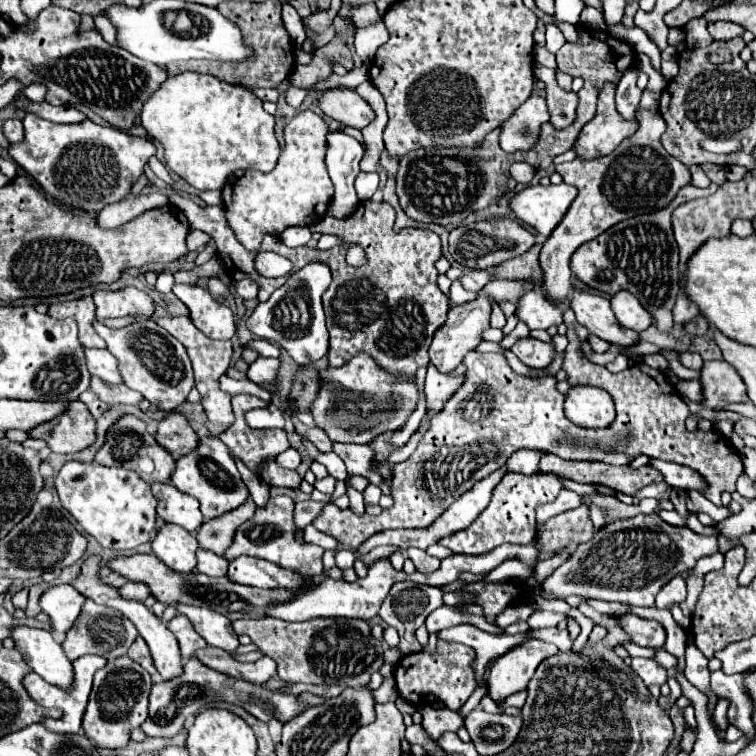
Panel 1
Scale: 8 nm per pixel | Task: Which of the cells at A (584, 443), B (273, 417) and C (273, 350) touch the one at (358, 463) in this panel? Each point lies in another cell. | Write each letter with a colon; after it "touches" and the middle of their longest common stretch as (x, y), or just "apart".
A: touches (391, 487)
B: apart
C: apart

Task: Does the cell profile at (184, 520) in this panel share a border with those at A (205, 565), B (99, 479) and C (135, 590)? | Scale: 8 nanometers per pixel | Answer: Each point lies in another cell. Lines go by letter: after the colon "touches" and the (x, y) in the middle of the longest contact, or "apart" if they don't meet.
A: apart
B: touches (155, 498)
C: apart

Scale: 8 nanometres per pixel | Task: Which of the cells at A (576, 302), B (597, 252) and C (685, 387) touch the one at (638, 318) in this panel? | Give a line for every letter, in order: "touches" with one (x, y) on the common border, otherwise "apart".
A: touches (618, 321)
B: touches (638, 301)
C: apart

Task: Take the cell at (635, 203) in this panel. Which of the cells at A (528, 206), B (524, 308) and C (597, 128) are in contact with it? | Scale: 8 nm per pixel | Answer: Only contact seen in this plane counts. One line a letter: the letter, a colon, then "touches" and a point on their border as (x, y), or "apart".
A: touches (568, 208)
B: touches (548, 300)
C: touches (615, 147)

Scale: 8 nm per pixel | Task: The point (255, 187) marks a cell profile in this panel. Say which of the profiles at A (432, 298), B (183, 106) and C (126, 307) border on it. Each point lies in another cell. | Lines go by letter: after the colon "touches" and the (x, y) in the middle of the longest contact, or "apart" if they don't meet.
A: touches (262, 238)
B: touches (252, 169)
C: apart

